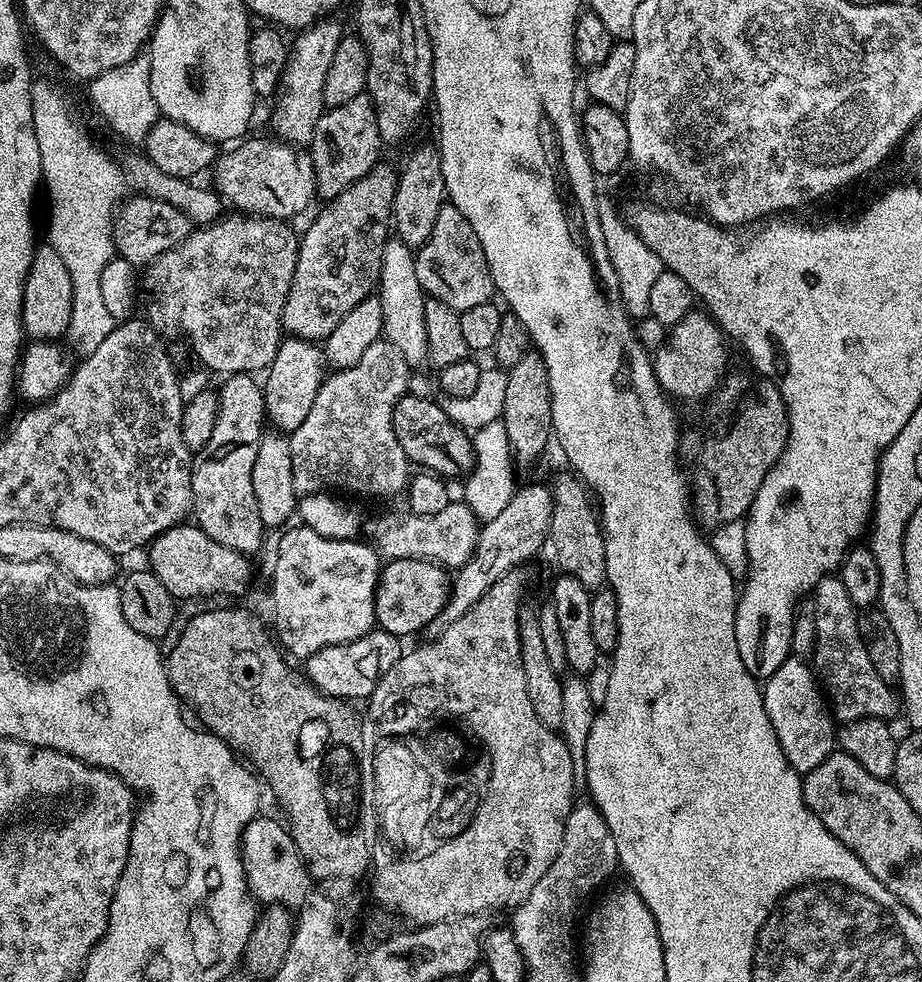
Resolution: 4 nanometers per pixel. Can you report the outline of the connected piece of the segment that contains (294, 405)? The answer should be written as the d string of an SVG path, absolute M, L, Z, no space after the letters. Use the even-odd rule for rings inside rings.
M281 339L266 375L262 380L265 417L271 423L273 420L279 431L290 434L302 426L306 414L310 414L310 406L314 406L314 398L318 398L318 390L324 385L326 361L321 345L310 340Z

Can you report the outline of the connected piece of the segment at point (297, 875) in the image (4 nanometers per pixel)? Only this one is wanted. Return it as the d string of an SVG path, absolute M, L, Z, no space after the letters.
M258 814L252 819L241 836L241 860L249 895L265 905L282 904L290 908L299 908L310 891L307 867L292 842L287 825L281 819L278 821L264 815Z

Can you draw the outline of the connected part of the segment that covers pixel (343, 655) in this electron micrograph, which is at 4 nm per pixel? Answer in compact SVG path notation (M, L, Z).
M373 630L357 640L318 650L303 661L302 671L308 681L324 695L334 696L337 700L357 702L356 700L362 699L363 696L364 699L371 697L386 670L390 670L390 666L398 662L402 655L400 644L401 641L388 632Z

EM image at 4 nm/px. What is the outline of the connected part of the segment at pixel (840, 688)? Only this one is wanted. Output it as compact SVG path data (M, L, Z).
M839 575L823 576L814 589L816 614L816 645L810 657L815 675L830 701L831 711L840 722L849 720L888 720L902 708L898 692L889 681L883 680L866 654L864 639L858 634L858 609L850 602L846 586Z

